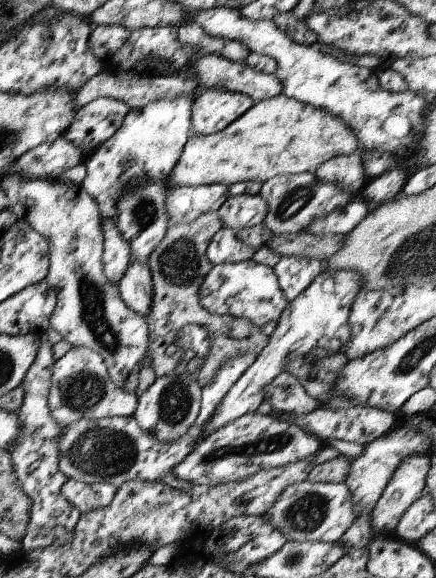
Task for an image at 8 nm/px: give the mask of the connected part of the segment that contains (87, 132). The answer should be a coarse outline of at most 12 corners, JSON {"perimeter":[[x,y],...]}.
{"perimeter":[[113,97],[76,111],[65,136],[89,157],[130,110]]}

